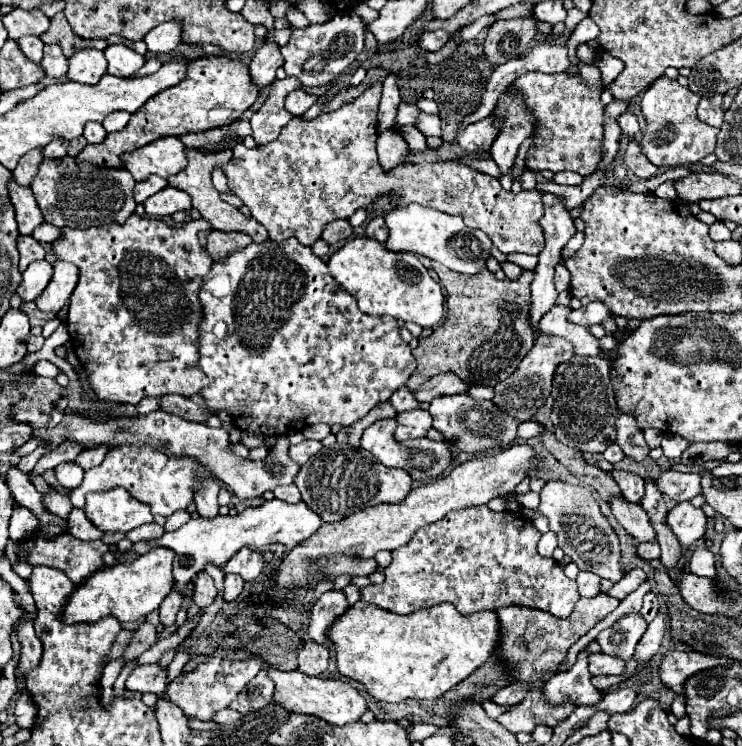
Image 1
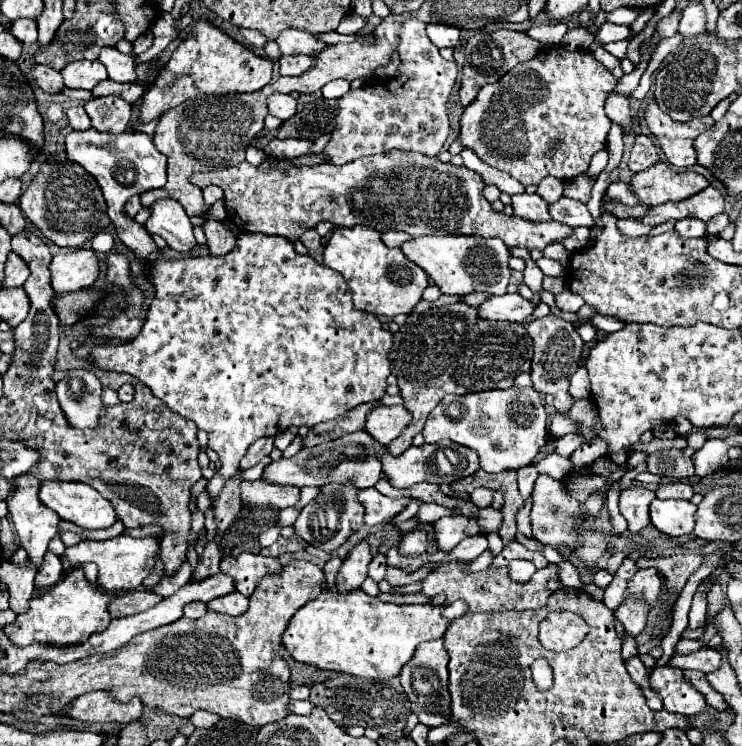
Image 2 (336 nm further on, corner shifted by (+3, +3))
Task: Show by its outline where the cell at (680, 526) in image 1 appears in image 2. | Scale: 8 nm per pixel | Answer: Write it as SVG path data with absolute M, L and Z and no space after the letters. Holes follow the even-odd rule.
M655 499L651 503L651 523L669 537L689 535L695 527L695 511L697 505L693 505L691 501Z

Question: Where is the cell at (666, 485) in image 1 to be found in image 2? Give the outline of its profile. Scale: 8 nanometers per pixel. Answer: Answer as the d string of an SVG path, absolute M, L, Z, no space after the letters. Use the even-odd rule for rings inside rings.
M667 483L667 485L659 485L655 489L655 495L659 499L691 499L693 497L693 487L689 483Z

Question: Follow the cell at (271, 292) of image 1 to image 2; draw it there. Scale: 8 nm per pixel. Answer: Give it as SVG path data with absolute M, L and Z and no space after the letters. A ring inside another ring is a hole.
M93 127L87 131L71 131L65 137L65 147L67 147L67 157L69 161L75 161L79 165L83 165L99 183L99 187L103 189L105 201L107 201L107 213L109 219L113 221L113 225L117 227L117 235L119 239L135 251L135 255L139 259L149 259L151 265L155 267L151 271L151 281L155 283L155 297L149 305L147 311L147 321L143 325L143 331L139 333L139 337L135 337L129 343L123 345L95 345L89 355L85 357L89 365L97 367L97 369L105 369L105 371L123 371L123 373L131 373L133 377L137 377L141 383L145 383L147 387L151 387L153 395L163 399L165 405L179 413L185 419L191 419L199 429L203 429L205 433L209 433L209 447L219 455L221 459L221 475L225 479L229 479L231 475L235 475L239 471L239 461L241 457L247 453L249 445L255 443L259 437L275 437L283 431L287 431L289 427L313 427L321 421L329 421L329 419L337 419L341 415L345 415L349 409L361 405L361 403L369 403L369 401L377 401L385 395L385 387L387 387L387 377L389 377L389 351L393 347L393 333L381 329L381 321L371 315L371 313L363 313L357 311L353 307L353 293L351 289L345 285L345 279L339 277L337 271L317 263L315 259L311 259L309 255L299 255L293 247L291 241L287 241L285 237L279 235L263 235L263 233L241 233L239 235L239 245L223 255L223 257L213 257L213 255L205 255L205 257L189 257L189 259L163 259L157 251L157 245L153 243L151 235L145 231L143 225L137 225L135 219L125 217L125 203L129 197L133 195L141 195L149 189L157 189L157 187L165 187L167 183L167 157L163 153L159 153L153 145L153 137L145 135L145 133L133 133L133 131L125 131L119 135L111 135L111 133L97 133Z

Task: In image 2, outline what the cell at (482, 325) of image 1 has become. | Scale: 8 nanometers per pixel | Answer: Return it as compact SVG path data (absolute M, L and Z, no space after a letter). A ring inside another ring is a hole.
M463 301L445 305L435 309L437 317L433 313L429 315L411 315L405 327L401 327L395 333L395 343L391 349L391 373L397 377L397 385L401 389L401 395L405 399L405 407L413 413L413 421L411 425L395 439L387 445L387 449L393 455L403 453L413 437L417 433L421 433L429 413L433 411L433 407L447 395L447 393L455 393L455 395L465 395L465 393L475 393L475 391L485 391L485 389L509 389L515 381L515 377L519 377L521 373L529 371L531 365L531 357L533 357L533 341L527 333L527 327L521 323L509 323L509 321L481 321L481 317L477 317L477 307L467 305Z

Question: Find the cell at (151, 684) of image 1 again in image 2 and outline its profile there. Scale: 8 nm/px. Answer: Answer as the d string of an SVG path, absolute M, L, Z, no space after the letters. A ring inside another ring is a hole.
M93 691L77 697L73 701L73 707L67 711L69 717L81 721L81 723L129 723L133 719L139 719L143 713L143 705L133 699L121 705L119 701L113 701L109 693Z

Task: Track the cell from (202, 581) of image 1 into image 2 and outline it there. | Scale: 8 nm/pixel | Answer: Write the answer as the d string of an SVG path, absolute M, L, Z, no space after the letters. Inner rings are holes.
M193 601L193 603L187 603L185 605L185 617L191 617L191 619L199 619L199 617L203 617L205 613L207 613L207 605L205 603L201 603L201 601Z

